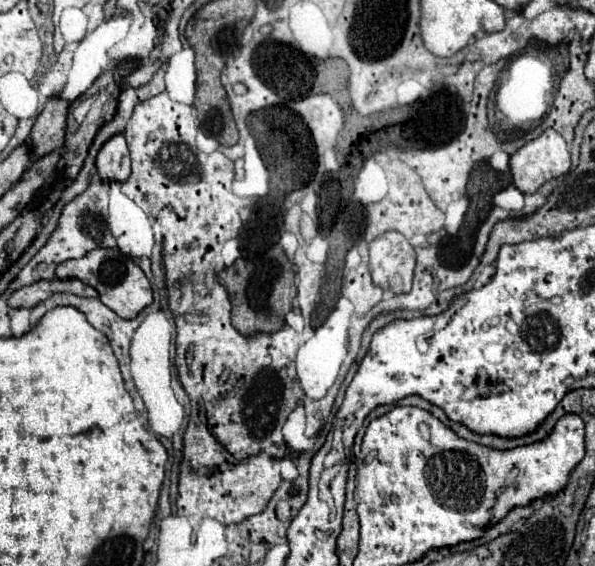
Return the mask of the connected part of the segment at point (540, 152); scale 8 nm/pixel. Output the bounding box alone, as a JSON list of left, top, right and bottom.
[511,129,571,193]

